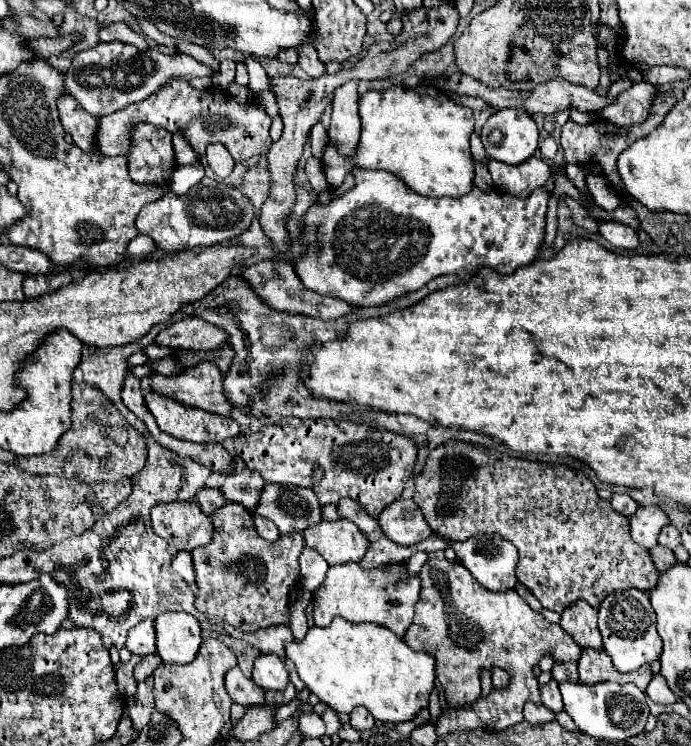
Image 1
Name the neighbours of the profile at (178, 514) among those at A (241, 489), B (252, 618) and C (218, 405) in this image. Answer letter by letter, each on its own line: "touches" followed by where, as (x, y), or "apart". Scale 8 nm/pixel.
A: apart
B: touches (211, 536)
C: apart

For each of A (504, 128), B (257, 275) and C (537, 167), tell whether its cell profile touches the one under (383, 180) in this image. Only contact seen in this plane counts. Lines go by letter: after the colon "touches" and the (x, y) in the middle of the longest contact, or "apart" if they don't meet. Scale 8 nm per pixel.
A: apart
B: touches (318, 292)
C: touches (518, 196)

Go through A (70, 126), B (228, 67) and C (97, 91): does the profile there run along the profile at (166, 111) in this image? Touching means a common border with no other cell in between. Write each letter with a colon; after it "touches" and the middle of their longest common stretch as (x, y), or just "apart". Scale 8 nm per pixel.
A: touches (95, 134)
B: touches (219, 88)
C: touches (146, 97)

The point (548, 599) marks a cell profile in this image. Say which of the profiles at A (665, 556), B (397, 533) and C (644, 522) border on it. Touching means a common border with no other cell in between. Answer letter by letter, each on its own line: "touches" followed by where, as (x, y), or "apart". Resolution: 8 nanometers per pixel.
A: touches (654, 563)
B: touches (423, 515)
C: touches (632, 537)

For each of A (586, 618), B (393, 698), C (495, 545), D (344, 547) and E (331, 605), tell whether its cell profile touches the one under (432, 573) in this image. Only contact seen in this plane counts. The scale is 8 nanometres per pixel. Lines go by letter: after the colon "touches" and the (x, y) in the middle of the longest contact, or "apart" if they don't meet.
A: touches (570, 636)
B: touches (424, 652)
C: touches (478, 580)
D: apart
E: touches (413, 606)

